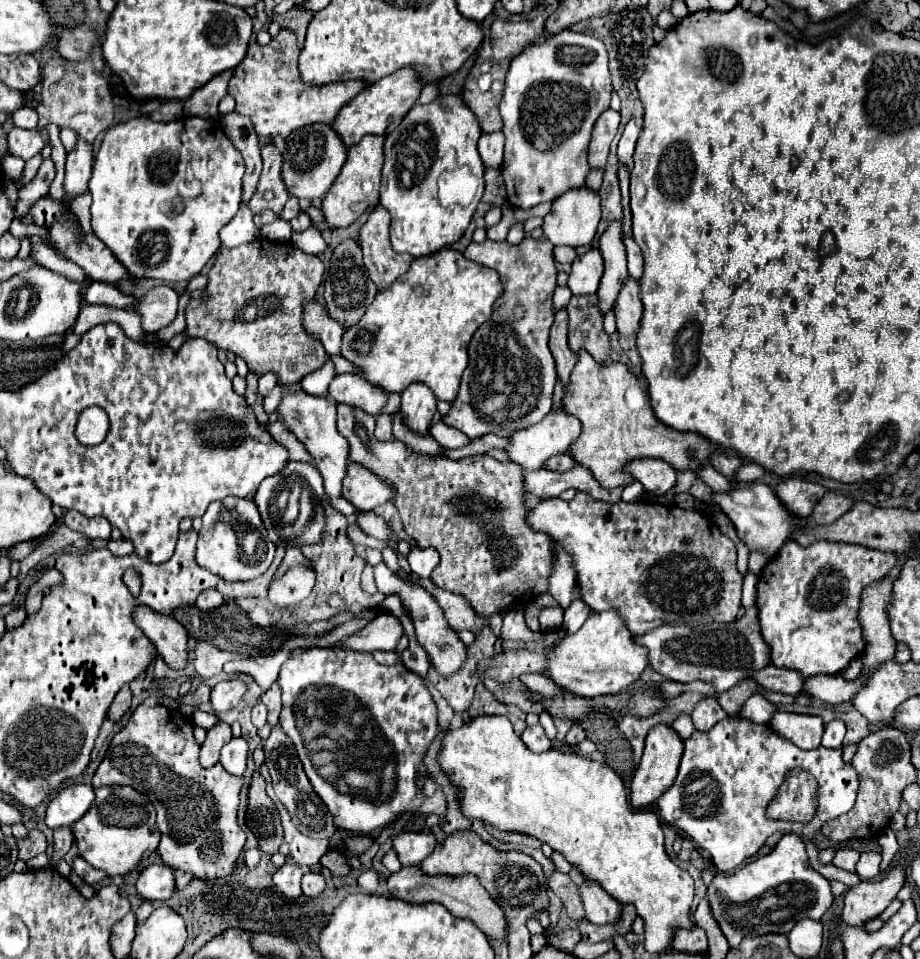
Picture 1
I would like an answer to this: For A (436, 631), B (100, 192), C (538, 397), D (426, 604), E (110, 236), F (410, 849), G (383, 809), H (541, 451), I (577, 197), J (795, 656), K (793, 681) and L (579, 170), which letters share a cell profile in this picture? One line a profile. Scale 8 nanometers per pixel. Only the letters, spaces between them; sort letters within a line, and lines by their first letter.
A D
B E
C
F
G
H
I
J
K
L

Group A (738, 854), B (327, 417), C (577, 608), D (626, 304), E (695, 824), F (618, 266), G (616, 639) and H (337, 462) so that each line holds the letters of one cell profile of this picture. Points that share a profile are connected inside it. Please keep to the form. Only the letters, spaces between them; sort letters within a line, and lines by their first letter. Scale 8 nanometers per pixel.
A E
B H
C
D
F
G

